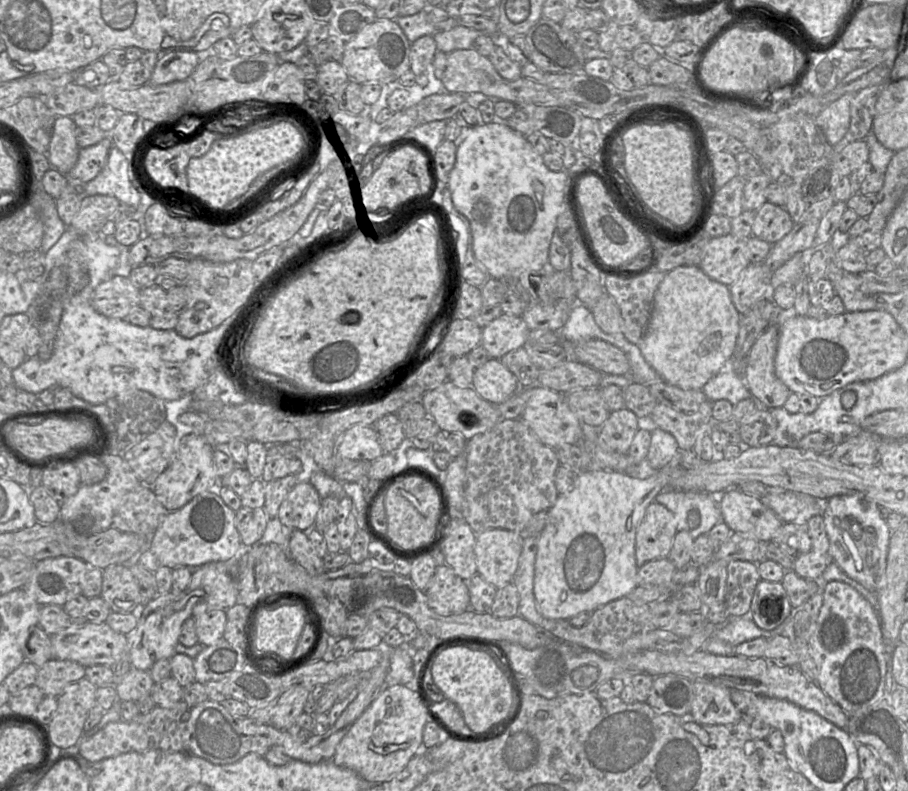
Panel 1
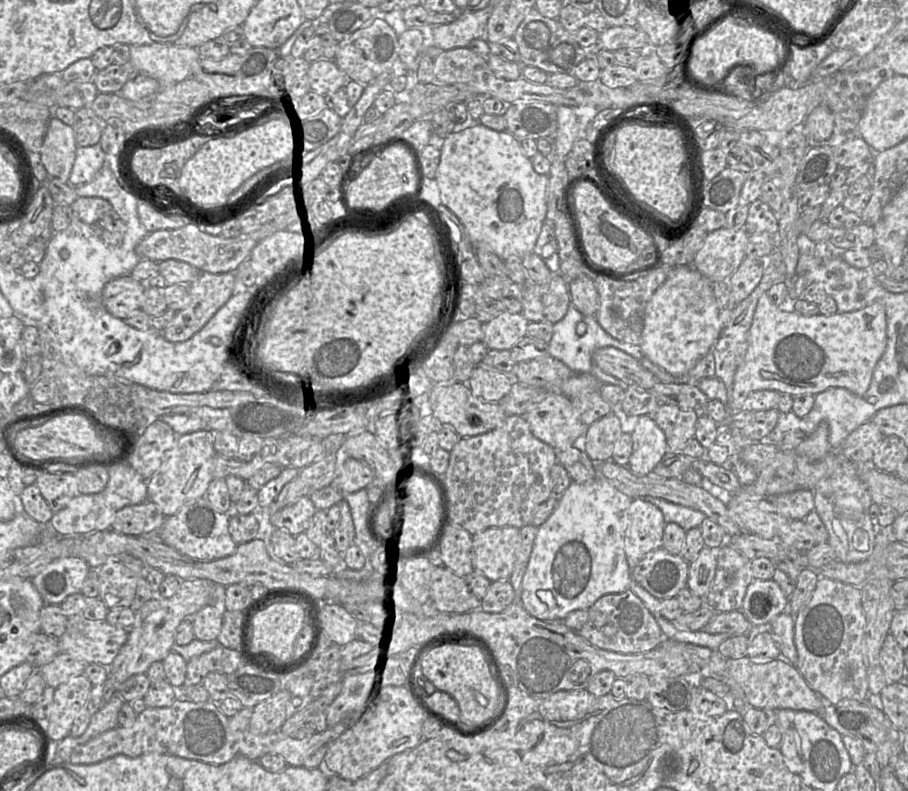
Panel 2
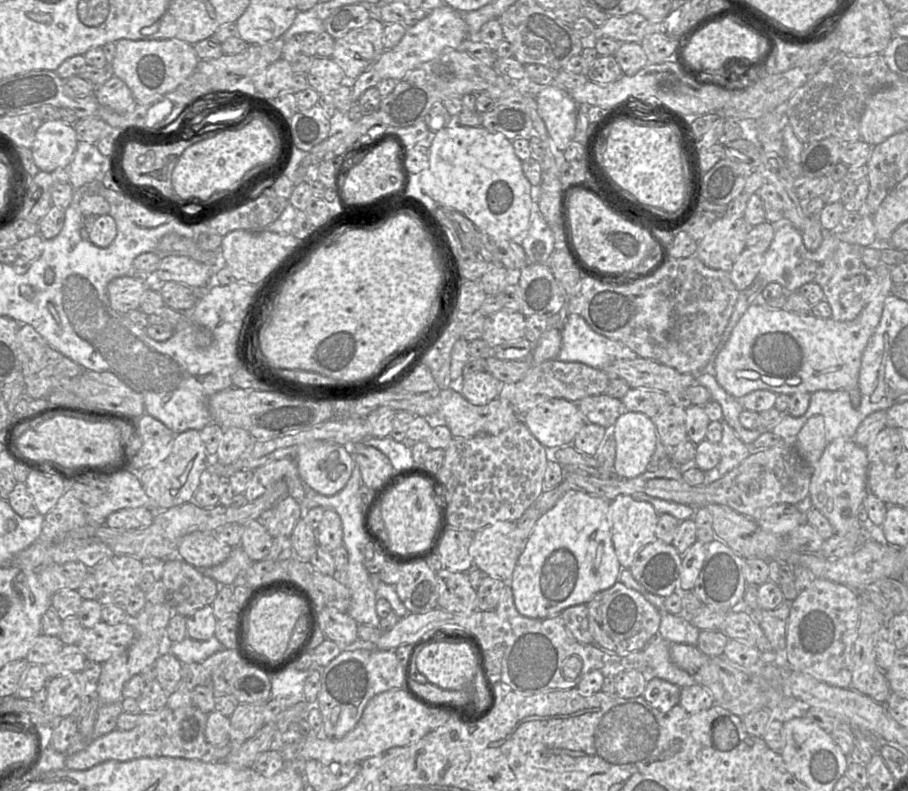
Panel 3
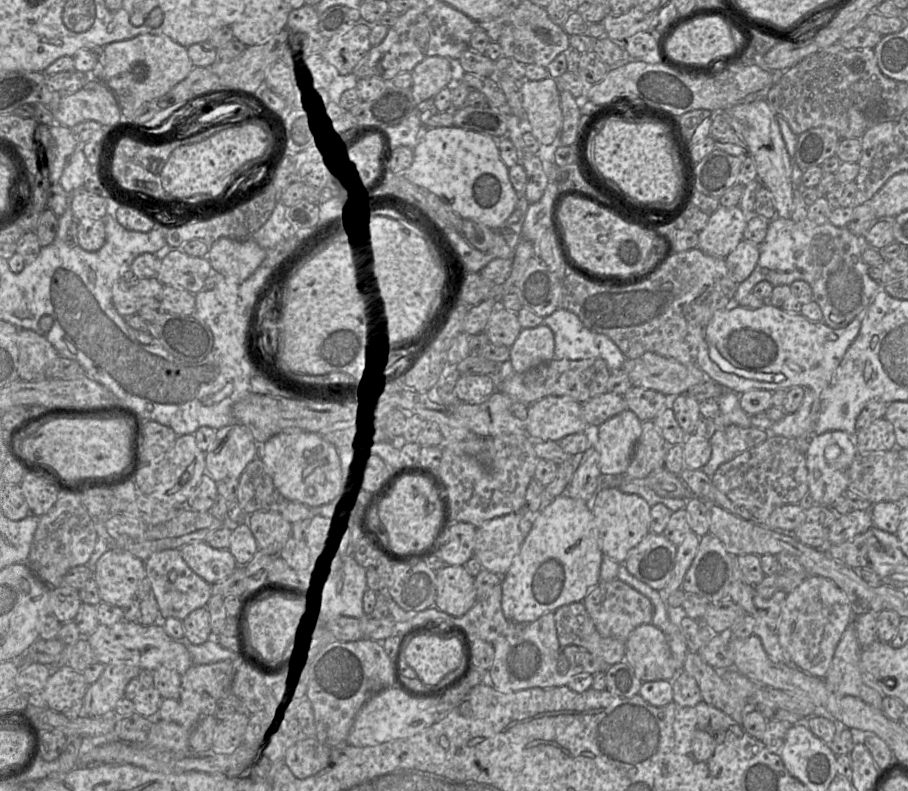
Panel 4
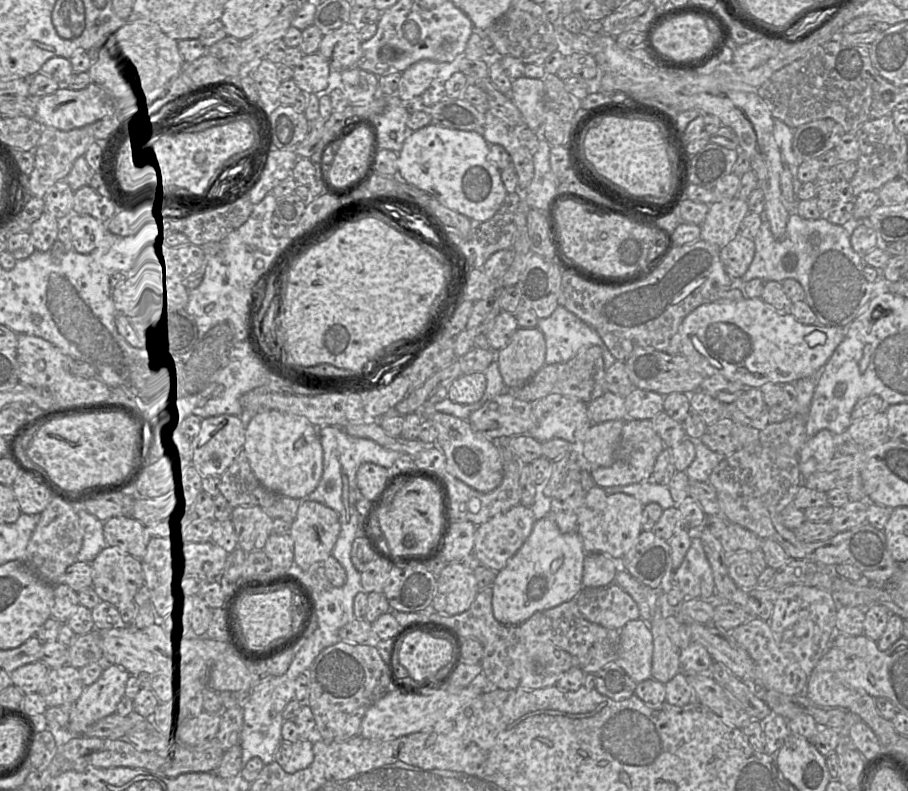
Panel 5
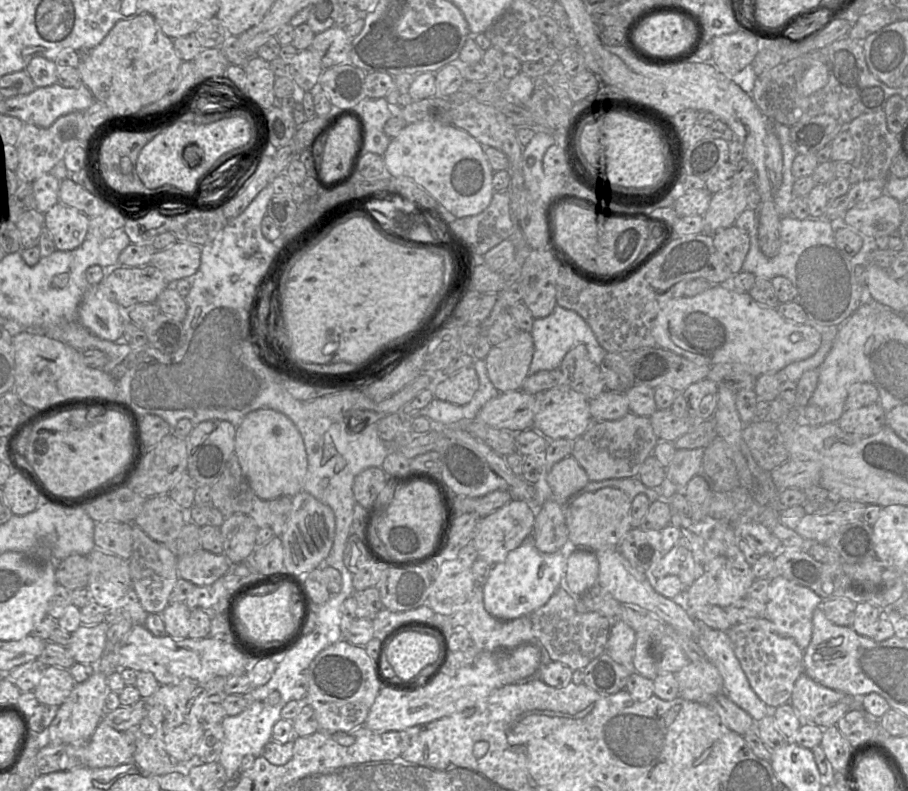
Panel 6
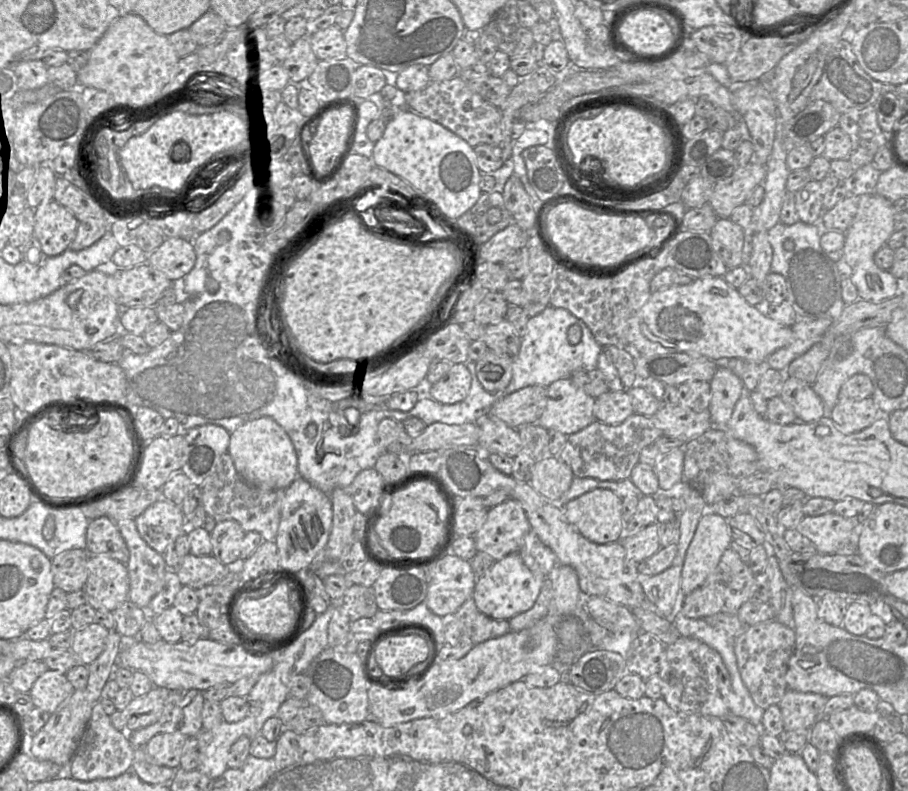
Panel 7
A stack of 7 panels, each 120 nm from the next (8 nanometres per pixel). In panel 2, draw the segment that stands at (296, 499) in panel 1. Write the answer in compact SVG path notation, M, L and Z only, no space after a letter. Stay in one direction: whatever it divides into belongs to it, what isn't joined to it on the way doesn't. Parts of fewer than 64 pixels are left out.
M305 495L299 498L297 502L272 513L270 522L276 528L285 529L296 536L306 531L315 510L310 496Z

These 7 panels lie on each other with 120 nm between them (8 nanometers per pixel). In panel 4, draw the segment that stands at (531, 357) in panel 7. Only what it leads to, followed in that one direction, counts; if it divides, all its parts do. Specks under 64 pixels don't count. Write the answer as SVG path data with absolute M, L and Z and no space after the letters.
M562 307L544 318L554 334L554 359L603 359L611 372L622 370L627 358L607 336L586 328L573 312Z

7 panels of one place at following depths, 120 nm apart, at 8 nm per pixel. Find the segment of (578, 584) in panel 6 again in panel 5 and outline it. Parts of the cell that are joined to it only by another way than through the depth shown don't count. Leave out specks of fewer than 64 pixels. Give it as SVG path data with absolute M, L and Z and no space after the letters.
M587 553L583 565L583 588L602 587L613 583L619 569L619 561L601 553Z

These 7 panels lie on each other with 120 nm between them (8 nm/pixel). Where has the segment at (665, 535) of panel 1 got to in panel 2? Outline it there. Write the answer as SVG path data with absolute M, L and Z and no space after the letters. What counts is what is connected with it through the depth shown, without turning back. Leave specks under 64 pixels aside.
M633 498L624 536L624 551L631 570L648 552L662 547L665 525L658 507L644 498Z

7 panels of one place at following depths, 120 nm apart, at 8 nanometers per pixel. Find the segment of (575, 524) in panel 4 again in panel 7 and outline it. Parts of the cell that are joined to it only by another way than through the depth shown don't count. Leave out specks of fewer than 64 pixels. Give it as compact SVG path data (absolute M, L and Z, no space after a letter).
M518 552L511 553L496 560L486 573L477 577L472 598L485 615L497 620L509 620L535 604L543 582L548 576L531 571L523 563Z

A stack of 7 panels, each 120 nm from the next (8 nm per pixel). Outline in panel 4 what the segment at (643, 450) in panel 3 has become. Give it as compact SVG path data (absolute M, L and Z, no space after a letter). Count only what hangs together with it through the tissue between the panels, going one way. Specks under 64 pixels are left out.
M625 409L620 414L611 417L589 434L589 447L593 446L600 454L599 466L603 475L623 475L633 457L636 444L642 433L642 421L637 415Z

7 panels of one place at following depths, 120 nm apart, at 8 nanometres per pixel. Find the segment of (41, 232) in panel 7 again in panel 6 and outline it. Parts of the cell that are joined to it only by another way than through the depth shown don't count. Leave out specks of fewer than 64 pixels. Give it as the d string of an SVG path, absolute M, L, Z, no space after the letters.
M58 202L44 215L45 227L52 235L56 250L74 250L85 241L90 218L81 211Z

